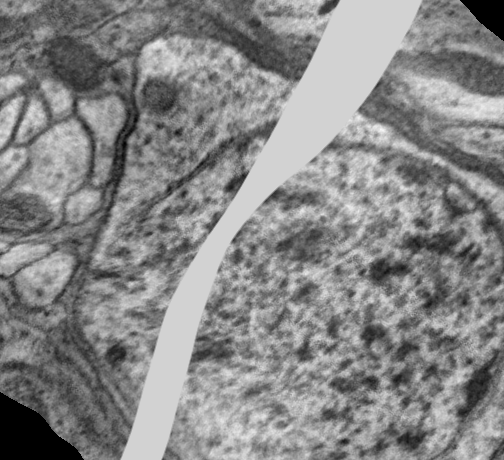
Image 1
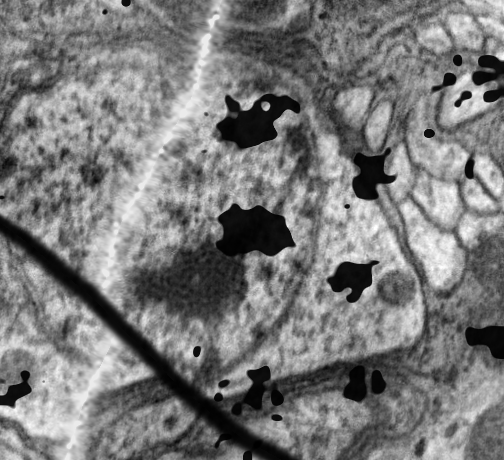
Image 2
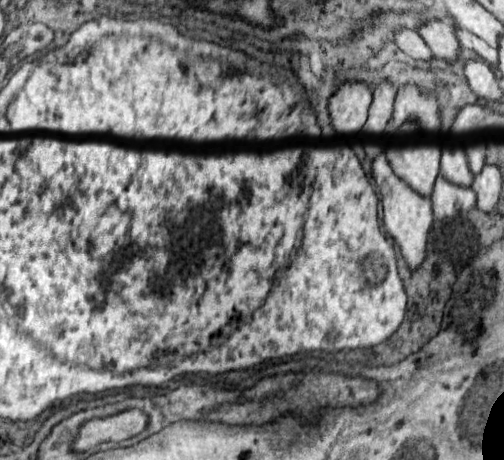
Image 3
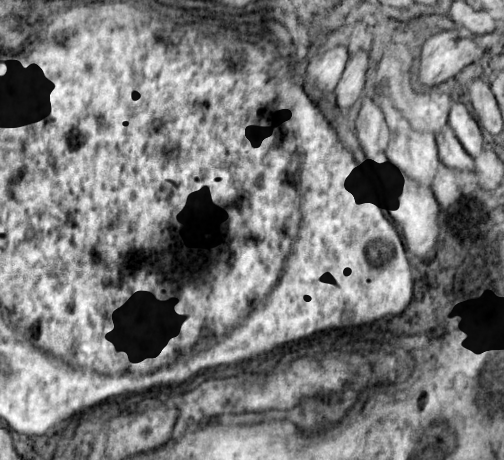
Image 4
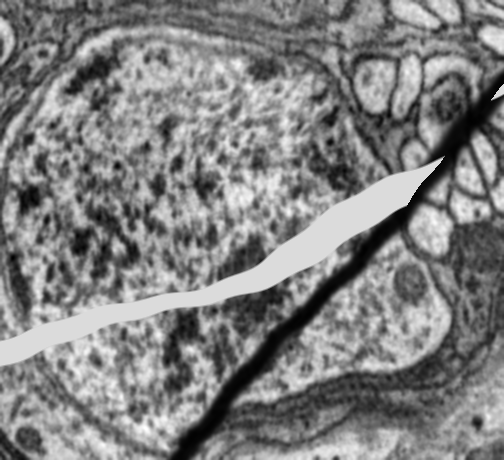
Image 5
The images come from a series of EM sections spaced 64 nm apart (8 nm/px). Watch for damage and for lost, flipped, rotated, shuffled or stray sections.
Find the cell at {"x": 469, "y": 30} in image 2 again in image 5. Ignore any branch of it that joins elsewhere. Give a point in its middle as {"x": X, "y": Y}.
{"x": 442, "y": 3}

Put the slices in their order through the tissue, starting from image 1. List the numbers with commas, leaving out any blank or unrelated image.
1, 5, 3, 4, 2

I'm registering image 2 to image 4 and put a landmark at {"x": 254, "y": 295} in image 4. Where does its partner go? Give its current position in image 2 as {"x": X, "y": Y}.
{"x": 261, "y": 328}

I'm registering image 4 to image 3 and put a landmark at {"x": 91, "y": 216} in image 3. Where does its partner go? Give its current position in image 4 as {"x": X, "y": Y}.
{"x": 92, "y": 231}

